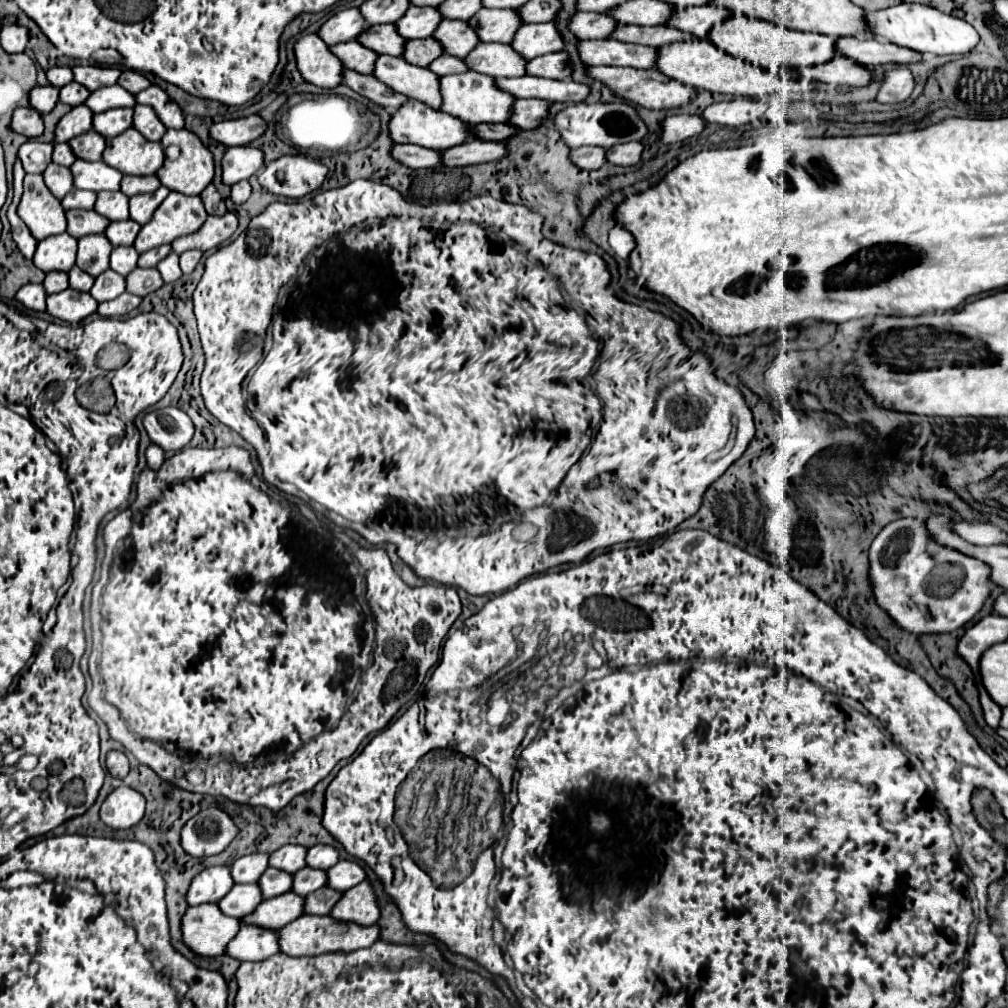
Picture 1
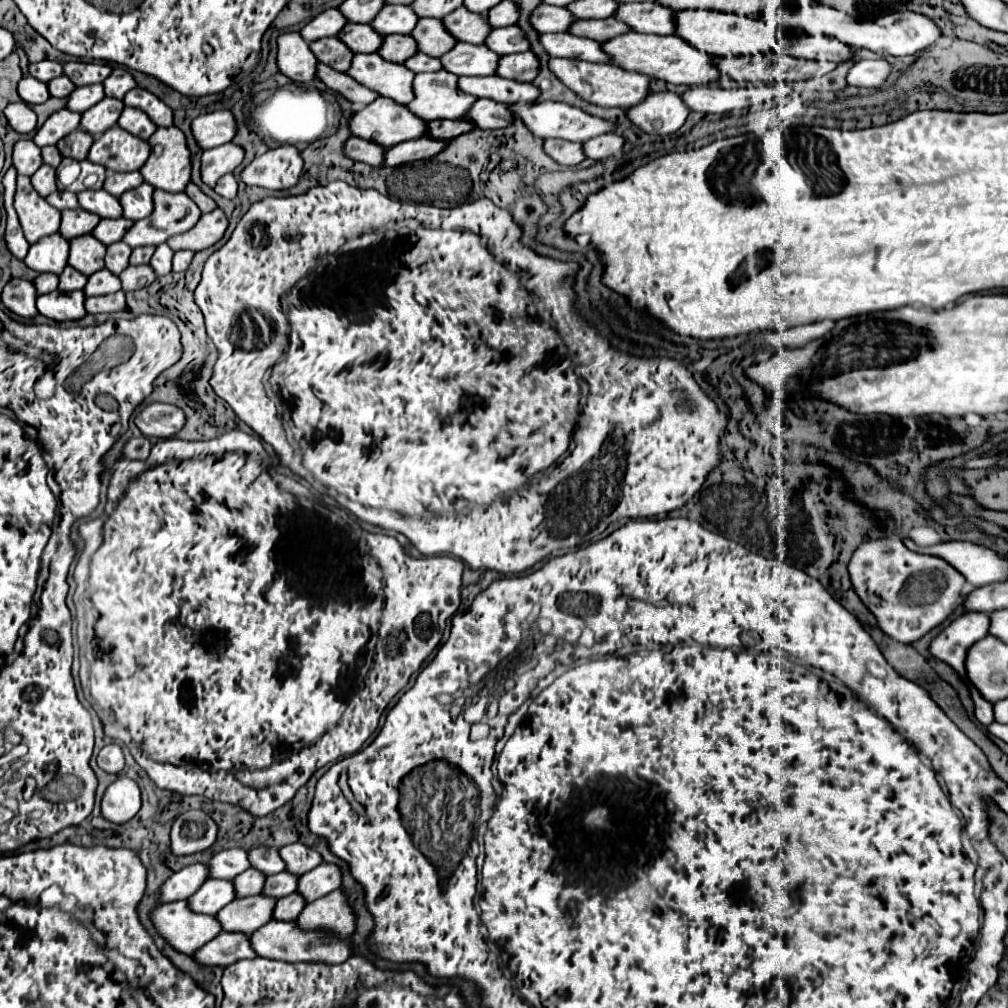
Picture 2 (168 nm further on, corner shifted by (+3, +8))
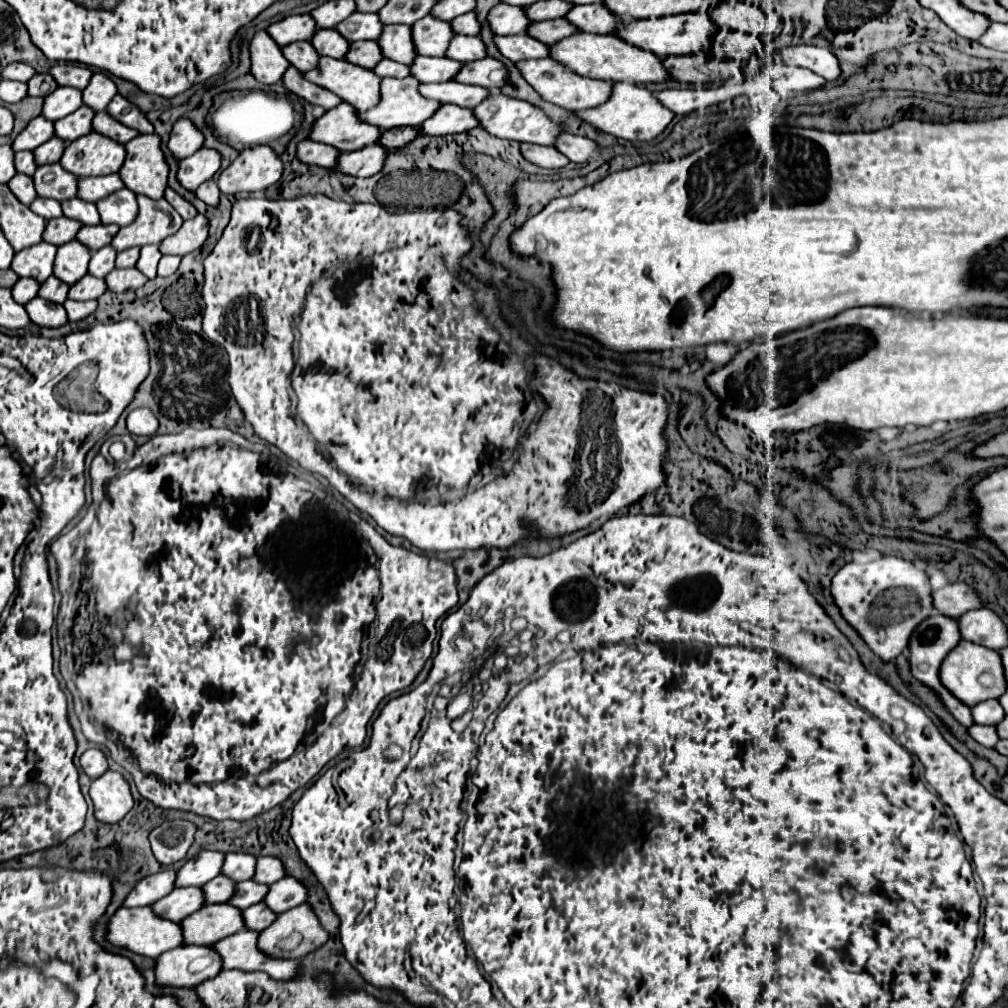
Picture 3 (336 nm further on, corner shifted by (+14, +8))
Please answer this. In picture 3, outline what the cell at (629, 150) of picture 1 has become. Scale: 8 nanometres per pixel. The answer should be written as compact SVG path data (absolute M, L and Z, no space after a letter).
M562 132L560 138L556 138L554 148L556 148L558 152L562 152L570 162L582 164L582 162L586 162L586 160L596 152L598 146L596 146L596 142L592 142L592 140L588 140L588 138Z

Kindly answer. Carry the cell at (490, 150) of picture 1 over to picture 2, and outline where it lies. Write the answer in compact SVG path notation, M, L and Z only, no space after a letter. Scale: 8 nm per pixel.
M415 138L401 142L387 150L385 154L385 166L399 166L407 162L417 162L417 160L427 160L433 158L435 154L443 152L449 146L447 140L437 140L437 138Z

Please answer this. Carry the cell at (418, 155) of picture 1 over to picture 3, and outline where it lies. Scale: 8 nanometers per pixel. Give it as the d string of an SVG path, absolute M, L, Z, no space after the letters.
M302 140L296 146L296 158L300 158L300 162L308 164L308 166L320 166L320 168L332 168L338 160L336 148L328 146L328 144L320 144L320 142L310 142L310 140Z

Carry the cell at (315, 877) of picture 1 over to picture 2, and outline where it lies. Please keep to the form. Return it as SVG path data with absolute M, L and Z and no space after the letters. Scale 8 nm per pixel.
M287 870L273 874L271 878L267 878L263 894L271 894L275 898L283 898L287 894L293 894L297 890L297 880L299 880L299 876L287 874Z

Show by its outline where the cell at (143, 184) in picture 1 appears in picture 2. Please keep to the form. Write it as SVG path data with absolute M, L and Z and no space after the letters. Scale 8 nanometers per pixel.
M111 172L111 174L107 174L103 188L109 190L113 196L121 196L125 190L141 186L141 182L143 182L143 176L139 176L137 172L127 172L127 174Z

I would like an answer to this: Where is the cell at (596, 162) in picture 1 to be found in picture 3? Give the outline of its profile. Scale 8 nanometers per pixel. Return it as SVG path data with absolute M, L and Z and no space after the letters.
M522 144L520 146L522 150L522 156L530 162L530 164L536 164L540 168L562 168L568 164L568 158L564 158L564 154L556 152L554 146L528 146L528 144Z

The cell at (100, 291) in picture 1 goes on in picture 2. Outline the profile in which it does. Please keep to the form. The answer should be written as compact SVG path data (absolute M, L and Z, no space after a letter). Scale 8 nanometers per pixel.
M101 268L99 272L89 276L89 282L85 286L85 296L103 296L103 294L113 294L121 288L119 278L109 272L107 268Z

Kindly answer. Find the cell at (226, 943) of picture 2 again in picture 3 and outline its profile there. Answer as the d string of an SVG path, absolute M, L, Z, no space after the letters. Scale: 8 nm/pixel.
M178 946L156 958L154 978L162 988L196 988L220 970L222 960L210 946Z

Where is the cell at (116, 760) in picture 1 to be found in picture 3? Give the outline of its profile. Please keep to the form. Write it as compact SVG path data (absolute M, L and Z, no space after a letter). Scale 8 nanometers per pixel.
M90 748L90 750L86 750L86 752L80 756L80 766L82 766L82 770L94 780L94 778L102 776L102 774L108 770L108 760L106 760L106 756L102 754L102 750Z

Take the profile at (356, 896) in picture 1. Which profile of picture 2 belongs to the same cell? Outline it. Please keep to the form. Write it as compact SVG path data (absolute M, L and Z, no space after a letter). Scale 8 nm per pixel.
M339 888L321 900L309 902L297 918L303 930L335 930L341 938L349 938L355 932L355 910L347 902L347 894Z

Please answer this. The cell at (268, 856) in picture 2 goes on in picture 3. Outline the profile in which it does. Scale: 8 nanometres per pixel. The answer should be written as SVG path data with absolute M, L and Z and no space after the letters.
M226 854L224 856L224 866L222 866L222 874L232 878L234 882L242 882L242 880L250 880L256 868L256 858L250 854Z

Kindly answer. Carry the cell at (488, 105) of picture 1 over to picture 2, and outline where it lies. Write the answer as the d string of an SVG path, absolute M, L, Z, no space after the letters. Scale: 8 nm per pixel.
M447 70L417 74L413 80L415 98L407 104L407 108L427 122L465 118L467 110L475 104L475 96L463 94L457 80L459 76L449 74Z

